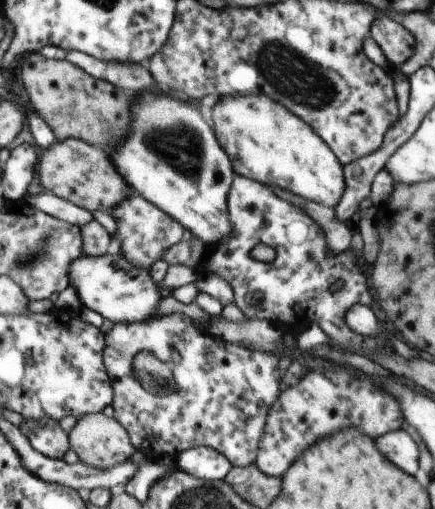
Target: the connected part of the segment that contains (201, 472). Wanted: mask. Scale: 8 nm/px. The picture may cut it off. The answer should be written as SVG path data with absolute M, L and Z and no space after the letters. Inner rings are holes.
M205 446L182 451L175 460L179 469L205 481L224 480L233 467L227 457Z

